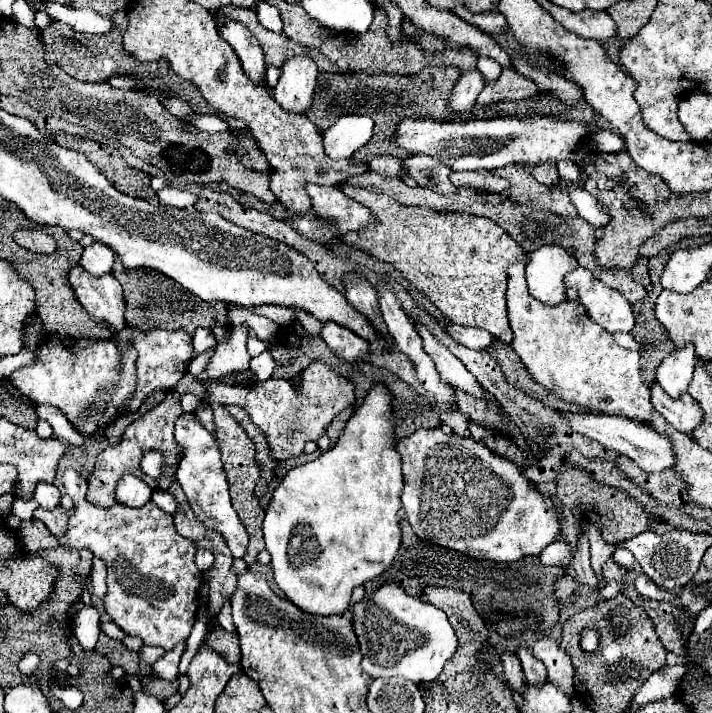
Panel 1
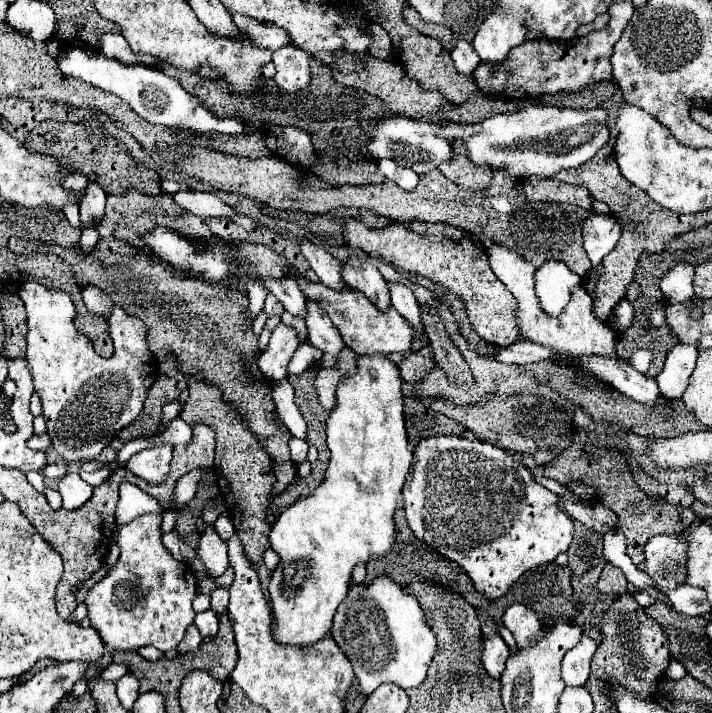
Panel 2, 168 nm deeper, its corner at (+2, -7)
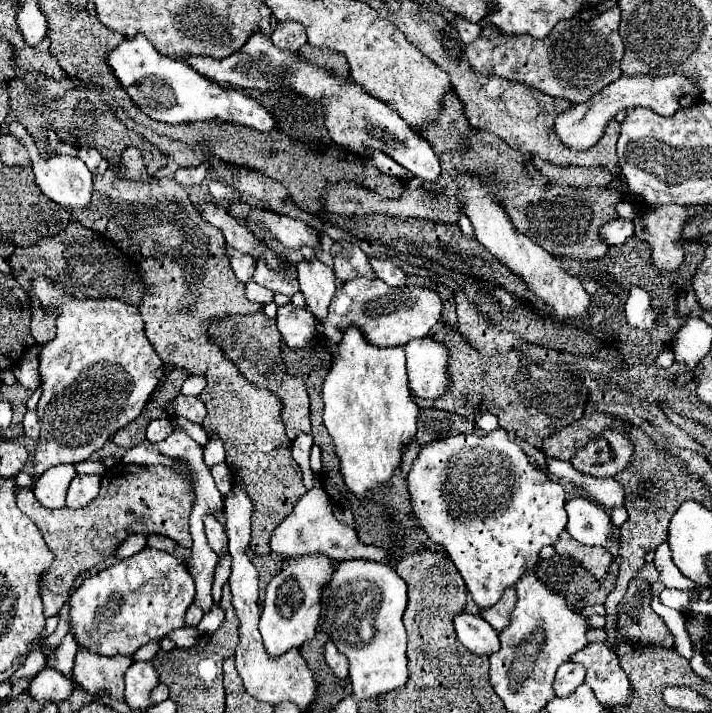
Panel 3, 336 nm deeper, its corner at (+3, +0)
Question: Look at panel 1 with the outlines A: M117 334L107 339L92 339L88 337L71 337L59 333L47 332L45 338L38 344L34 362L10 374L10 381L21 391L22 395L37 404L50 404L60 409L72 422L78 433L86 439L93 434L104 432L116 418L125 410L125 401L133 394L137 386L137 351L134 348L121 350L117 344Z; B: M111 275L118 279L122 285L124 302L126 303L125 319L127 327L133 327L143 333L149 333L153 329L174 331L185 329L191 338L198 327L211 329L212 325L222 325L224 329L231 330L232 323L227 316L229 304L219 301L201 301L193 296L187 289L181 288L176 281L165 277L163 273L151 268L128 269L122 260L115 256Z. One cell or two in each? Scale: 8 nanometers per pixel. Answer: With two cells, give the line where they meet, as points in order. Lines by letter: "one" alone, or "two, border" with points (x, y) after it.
A: one
B: one

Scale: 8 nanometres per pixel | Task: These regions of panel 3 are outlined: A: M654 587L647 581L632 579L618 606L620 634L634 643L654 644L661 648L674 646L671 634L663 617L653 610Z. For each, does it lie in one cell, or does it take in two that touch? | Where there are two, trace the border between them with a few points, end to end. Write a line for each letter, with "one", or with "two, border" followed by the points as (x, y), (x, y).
A: one

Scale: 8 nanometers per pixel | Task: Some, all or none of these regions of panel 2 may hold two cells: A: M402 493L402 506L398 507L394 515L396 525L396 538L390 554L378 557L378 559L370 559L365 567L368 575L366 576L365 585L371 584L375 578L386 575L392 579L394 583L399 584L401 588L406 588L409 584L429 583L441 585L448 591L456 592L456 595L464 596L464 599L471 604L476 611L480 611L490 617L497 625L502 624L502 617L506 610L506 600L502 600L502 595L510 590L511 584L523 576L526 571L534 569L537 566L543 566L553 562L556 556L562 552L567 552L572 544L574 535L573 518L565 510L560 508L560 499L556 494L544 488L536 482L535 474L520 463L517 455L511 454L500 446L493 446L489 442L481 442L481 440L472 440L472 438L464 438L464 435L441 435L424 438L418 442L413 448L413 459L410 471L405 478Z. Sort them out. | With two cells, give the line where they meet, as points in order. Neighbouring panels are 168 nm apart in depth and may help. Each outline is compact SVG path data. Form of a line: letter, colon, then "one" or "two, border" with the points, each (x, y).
A: two, border (402, 506), (406, 523), (417, 537), (455, 561), (479, 591), (492, 599), (501, 597)

